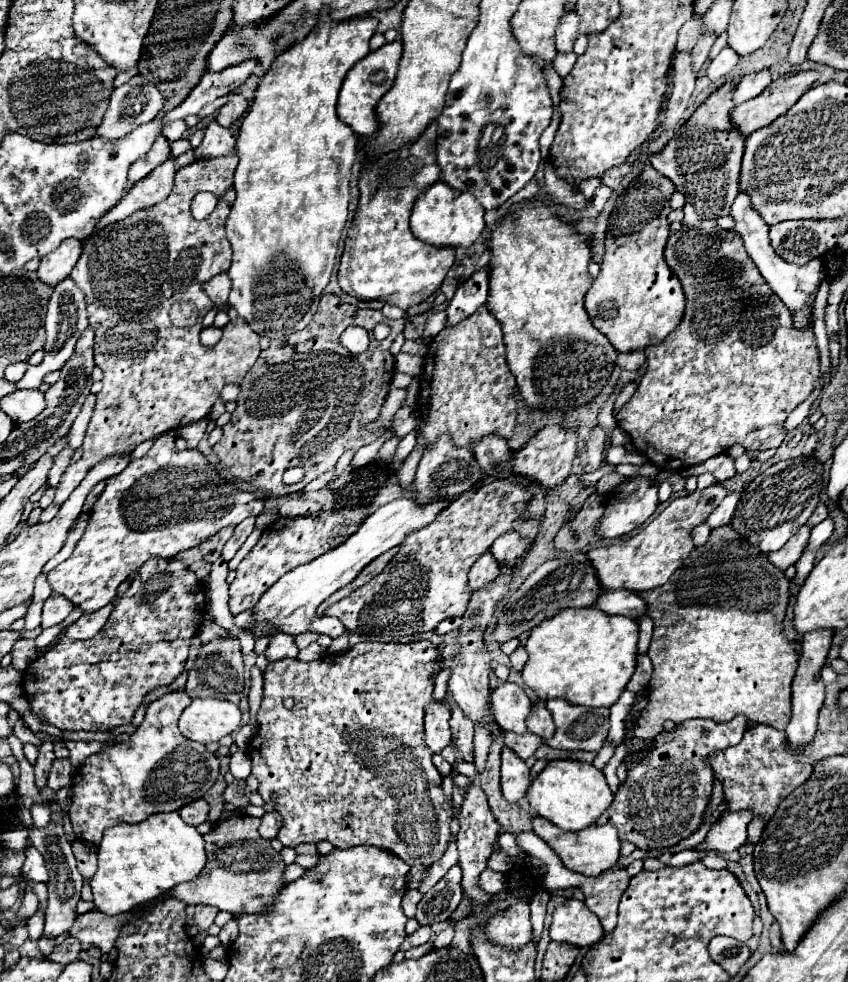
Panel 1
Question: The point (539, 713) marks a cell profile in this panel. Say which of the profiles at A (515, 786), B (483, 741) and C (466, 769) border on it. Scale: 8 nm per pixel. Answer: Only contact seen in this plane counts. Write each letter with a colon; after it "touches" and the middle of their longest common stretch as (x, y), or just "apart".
A: apart
B: apart
C: apart

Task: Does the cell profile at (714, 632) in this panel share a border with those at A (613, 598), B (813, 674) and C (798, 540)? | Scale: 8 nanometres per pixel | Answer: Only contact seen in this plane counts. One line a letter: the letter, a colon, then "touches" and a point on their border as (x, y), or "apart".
A: touches (644, 602)
B: touches (791, 688)
C: touches (774, 564)

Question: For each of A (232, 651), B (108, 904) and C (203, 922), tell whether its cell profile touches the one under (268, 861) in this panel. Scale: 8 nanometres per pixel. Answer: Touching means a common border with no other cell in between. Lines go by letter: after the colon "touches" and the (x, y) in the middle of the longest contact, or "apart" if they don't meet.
A: apart
B: touches (186, 881)
C: touches (209, 905)

